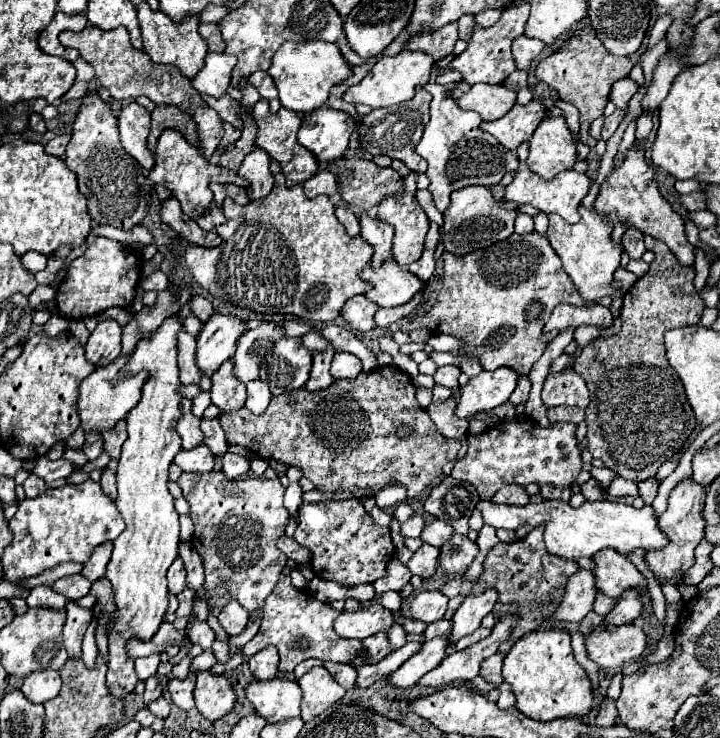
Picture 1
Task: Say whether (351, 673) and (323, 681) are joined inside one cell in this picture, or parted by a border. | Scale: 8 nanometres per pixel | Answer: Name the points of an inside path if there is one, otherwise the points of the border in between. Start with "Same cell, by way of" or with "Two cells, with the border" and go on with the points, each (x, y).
Two cells, with the border (323, 666), (333, 675), (333, 678), (335, 678), (335, 680), (341, 686), (343, 686), (343, 688), (346, 691)

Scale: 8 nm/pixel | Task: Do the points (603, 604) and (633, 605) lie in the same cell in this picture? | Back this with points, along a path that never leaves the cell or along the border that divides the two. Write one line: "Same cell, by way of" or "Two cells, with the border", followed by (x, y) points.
Two cells, with the border (603, 617), (605, 617), (607, 614), (609, 614), (609, 612), (611, 612), (611, 610), (613, 610), (613, 608), (615, 608), (618, 601)

